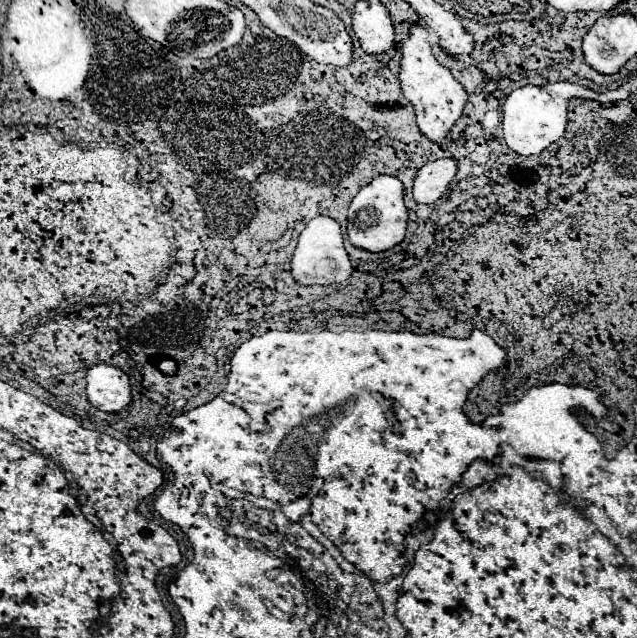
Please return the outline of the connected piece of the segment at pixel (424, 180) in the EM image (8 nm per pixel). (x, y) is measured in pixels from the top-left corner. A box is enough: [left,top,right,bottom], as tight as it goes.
[412,159,458,203]

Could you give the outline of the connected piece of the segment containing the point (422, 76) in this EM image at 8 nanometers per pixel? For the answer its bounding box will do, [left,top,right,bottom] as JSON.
[400,23,468,141]

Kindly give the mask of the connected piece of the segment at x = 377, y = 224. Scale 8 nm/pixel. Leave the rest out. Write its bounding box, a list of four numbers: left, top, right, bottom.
[348,175,408,251]

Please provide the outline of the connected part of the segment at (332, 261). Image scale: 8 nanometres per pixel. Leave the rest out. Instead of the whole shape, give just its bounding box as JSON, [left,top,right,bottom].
[292,215,352,285]

